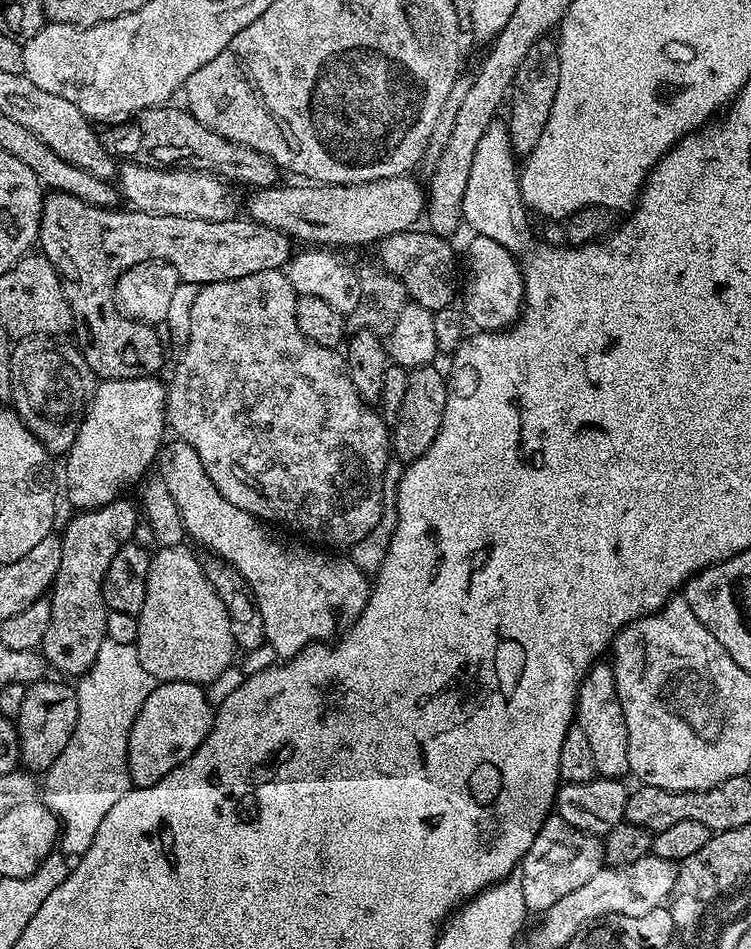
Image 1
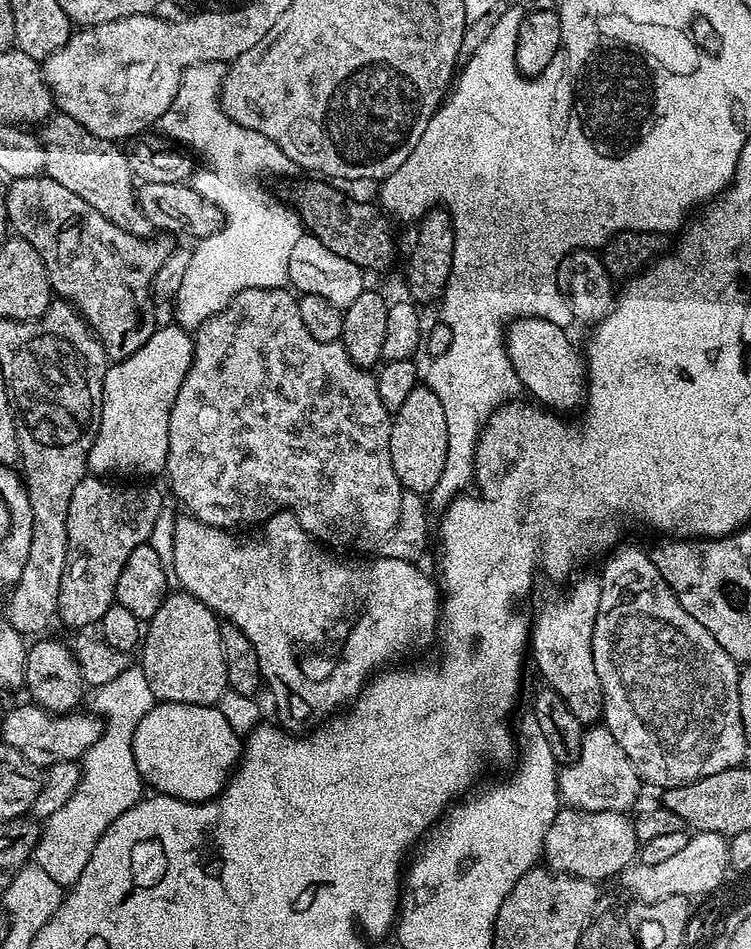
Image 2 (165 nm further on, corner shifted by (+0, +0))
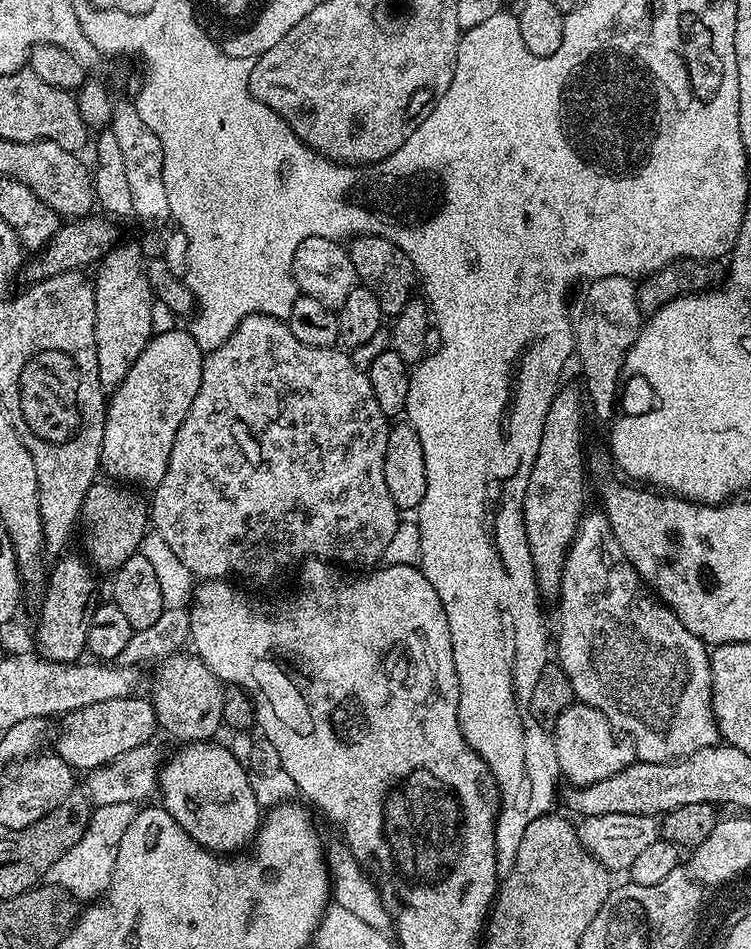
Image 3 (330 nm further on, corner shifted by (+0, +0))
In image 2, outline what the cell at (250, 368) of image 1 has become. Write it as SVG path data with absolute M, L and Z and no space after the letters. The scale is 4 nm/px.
M251 288L250 290L242 290L231 300L228 305L218 314L214 314L209 320L204 320L199 328L195 329L194 339L192 341L192 361L190 362L190 370L186 374L186 378L182 382L182 390L178 390L178 398L174 398L174 406L170 410L170 430L168 431L168 466L166 469L166 477L172 483L172 492L185 504L187 515L193 516L195 520L206 522L215 528L227 528L229 530L240 530L243 524L253 524L259 526L264 521L269 520L275 512L292 512L298 518L298 522L311 534L313 540L320 541L321 544L332 550L344 550L340 548L349 548L352 554L368 554L371 550L379 549L389 534L394 530L394 526L398 526L398 514L402 510L402 498L404 492L398 482L398 476L394 474L394 462L390 462L390 426L392 425L392 416L386 410L386 406L382 406L382 398L378 398L378 386L376 385L376 377L369 369L360 368L346 354L344 345L337 342L318 342L310 334L310 330L306 330L306 325L302 322L302 313L298 311L298 299L288 288Z

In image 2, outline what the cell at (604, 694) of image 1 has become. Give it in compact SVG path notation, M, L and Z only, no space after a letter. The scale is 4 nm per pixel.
M595 575L584 576L565 596L544 600L530 624L530 656L536 659L543 683L553 688L585 726L601 723L604 714L602 682L594 670L594 622L600 605L600 581Z

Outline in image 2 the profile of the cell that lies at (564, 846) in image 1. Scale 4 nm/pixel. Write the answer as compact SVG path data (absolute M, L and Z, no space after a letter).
M564 806L546 830L542 856L551 871L601 882L607 876L619 877L637 859L638 841L632 820L625 813L587 812Z

